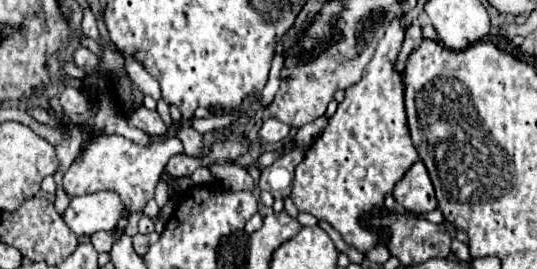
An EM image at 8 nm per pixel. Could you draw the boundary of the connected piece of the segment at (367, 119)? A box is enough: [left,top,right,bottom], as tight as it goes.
[291,16,419,252]

